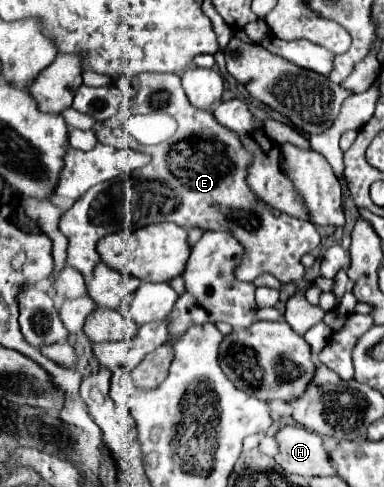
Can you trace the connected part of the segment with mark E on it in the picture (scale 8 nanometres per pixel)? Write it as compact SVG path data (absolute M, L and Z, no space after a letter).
M138 74L132 78L132 86L134 96L126 112L148 114L152 110L162 110L178 122L176 134L156 146L142 146L132 136L124 134L120 118L94 124L92 130L102 144L130 146L150 154L152 160L136 170L136 174L146 180L156 180L162 186L132 186L132 174L124 174L90 188L58 222L60 232L68 238L66 264L90 278L100 260L96 242L102 236L116 230L130 232L152 222L174 222L182 228L236 232L236 238L244 246L244 254L242 264L234 268L234 276L242 282L252 282L258 274L270 272L280 282L294 282L298 288L306 288L308 280L304 280L306 270L300 258L320 244L316 226L308 220L288 216L252 194L244 180L250 154L244 152L234 132L214 120L212 112L198 112L188 102L178 74Z

